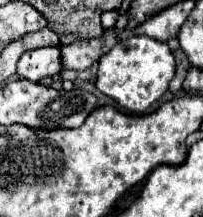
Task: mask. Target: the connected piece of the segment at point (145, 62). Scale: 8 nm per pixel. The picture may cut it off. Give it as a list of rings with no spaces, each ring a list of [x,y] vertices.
[[[147,35],[129,37],[119,41],[109,53],[99,59],[99,73],[97,73],[97,89],[119,103],[129,113],[143,113],[155,101],[163,97],[169,89],[169,83],[175,75],[175,57],[167,43],[155,41]]]

